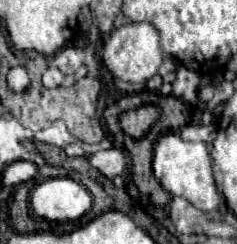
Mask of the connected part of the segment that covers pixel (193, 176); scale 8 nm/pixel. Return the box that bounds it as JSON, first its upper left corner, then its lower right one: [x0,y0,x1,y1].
[152,135,220,211]

